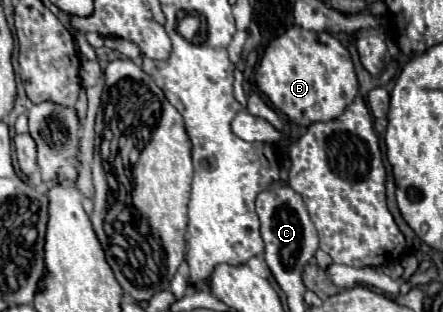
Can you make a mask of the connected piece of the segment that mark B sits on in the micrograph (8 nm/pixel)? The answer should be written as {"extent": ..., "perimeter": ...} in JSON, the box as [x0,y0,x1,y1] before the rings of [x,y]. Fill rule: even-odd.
{"extent":[255,24,359,126],"perimeter":[[[297,24],[275,36],[265,46],[261,62],[255,70],[255,82],[259,92],[267,96],[273,108],[277,108],[285,116],[289,116],[291,122],[301,126],[331,122],[339,118],[359,92],[351,54],[337,40],[337,36],[329,32],[303,30]]]}

